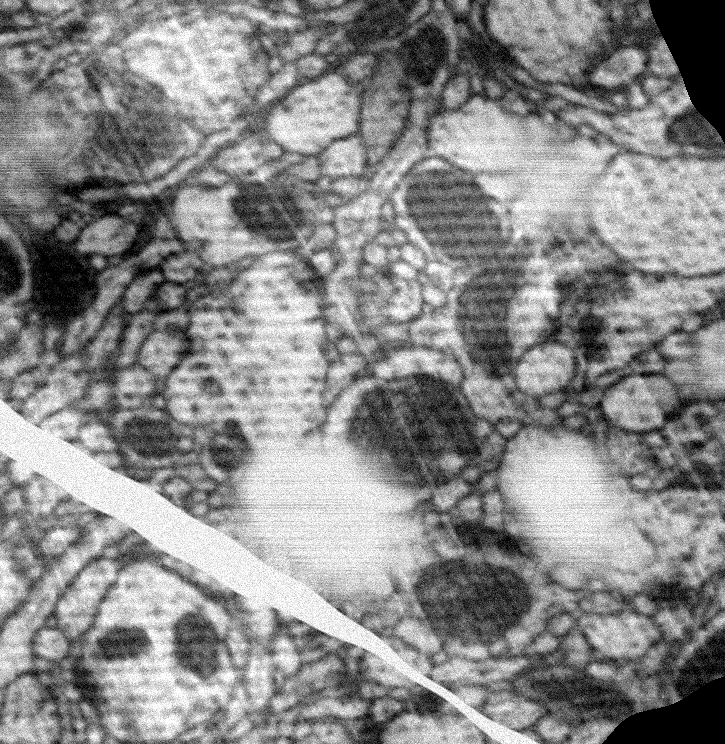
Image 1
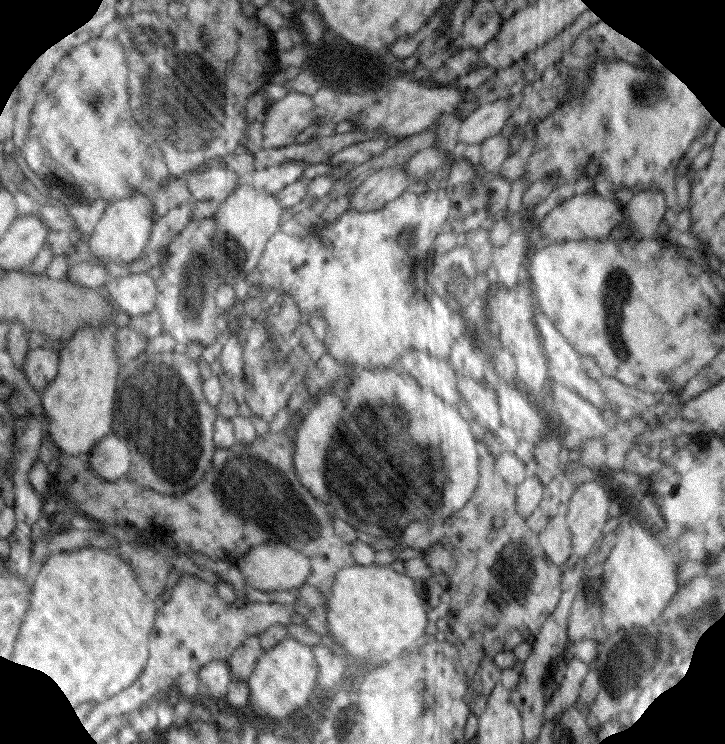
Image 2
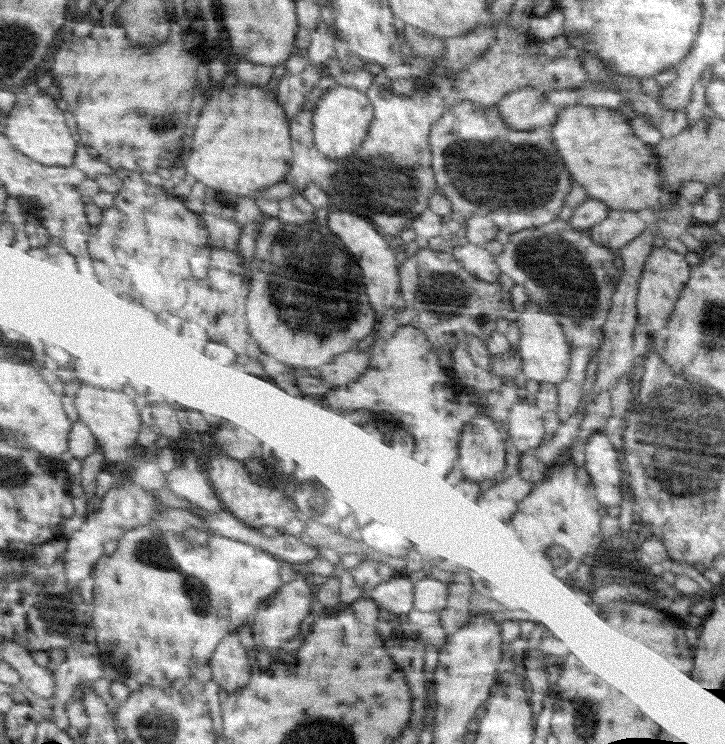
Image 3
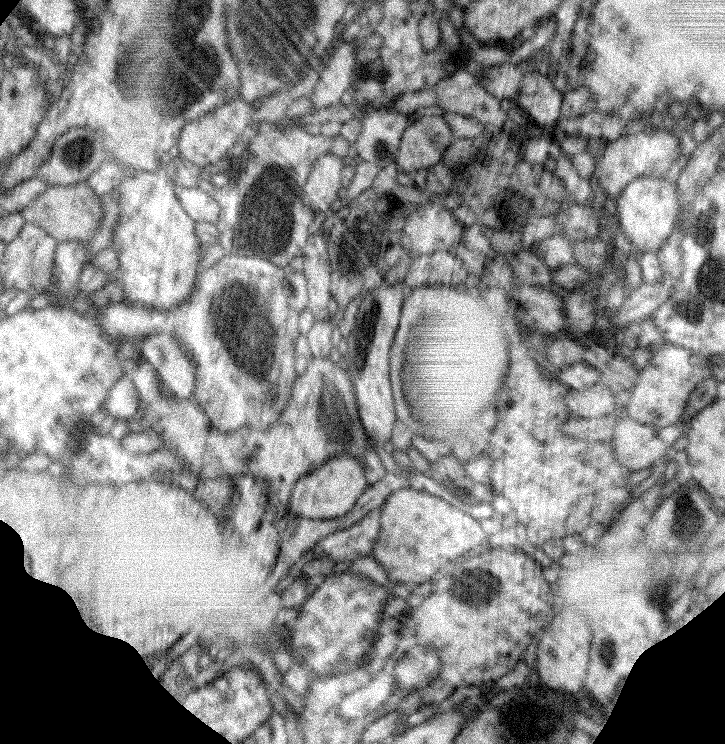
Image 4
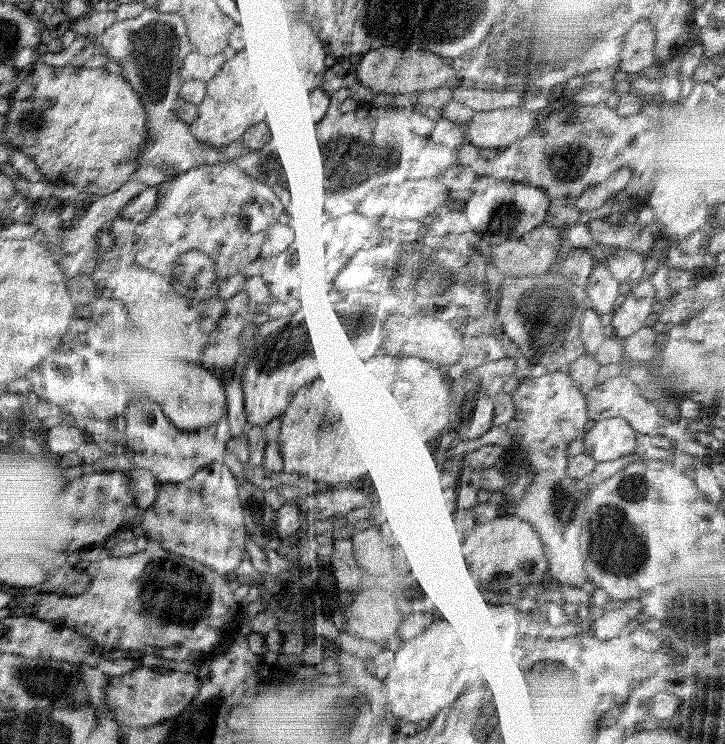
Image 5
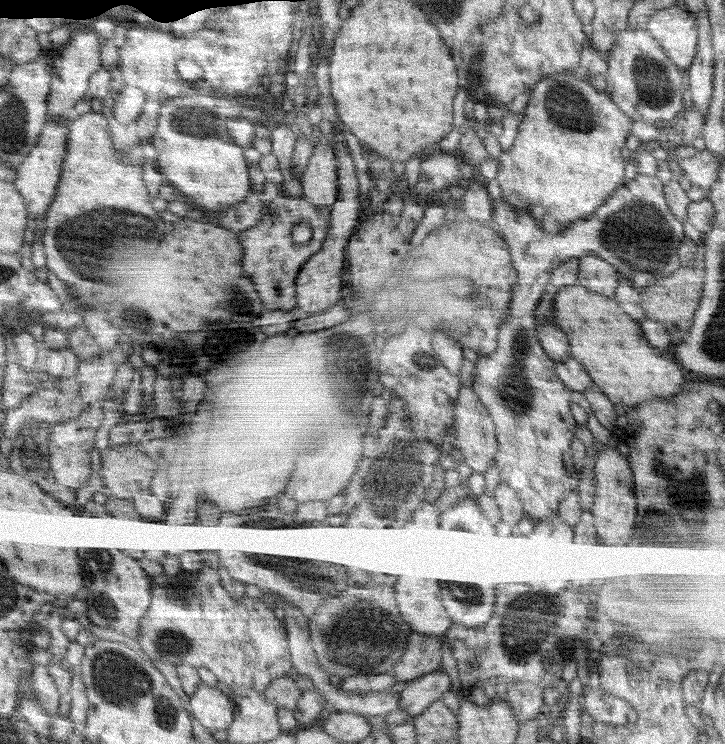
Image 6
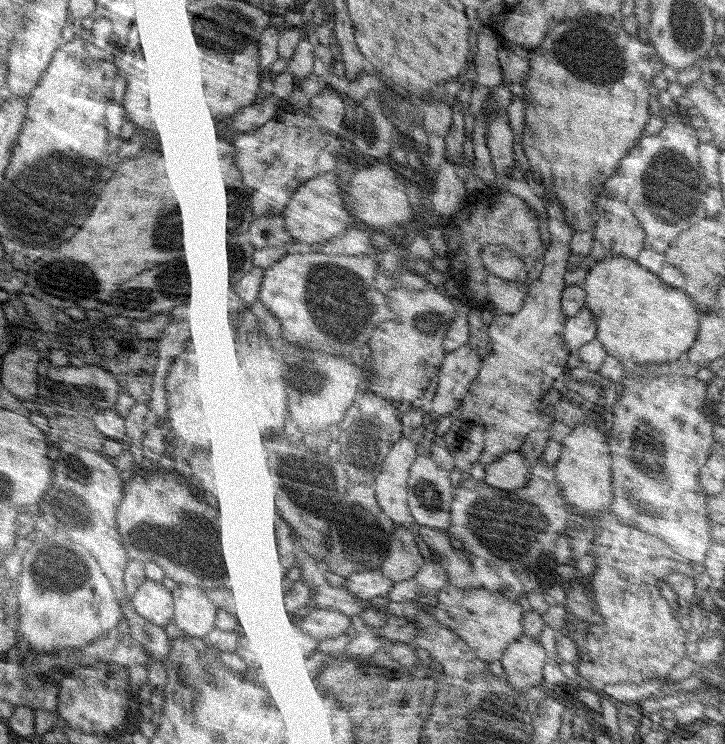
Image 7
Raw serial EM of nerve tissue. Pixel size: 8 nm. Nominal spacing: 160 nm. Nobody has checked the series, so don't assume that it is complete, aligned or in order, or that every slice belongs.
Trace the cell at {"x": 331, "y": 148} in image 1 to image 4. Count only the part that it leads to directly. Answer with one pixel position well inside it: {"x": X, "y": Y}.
{"x": 199, "y": 205}

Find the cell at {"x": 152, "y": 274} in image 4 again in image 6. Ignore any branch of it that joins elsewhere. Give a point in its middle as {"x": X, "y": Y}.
{"x": 611, "y": 348}

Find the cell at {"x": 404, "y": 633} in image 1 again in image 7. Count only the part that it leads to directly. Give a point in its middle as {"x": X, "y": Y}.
{"x": 19, "y": 383}

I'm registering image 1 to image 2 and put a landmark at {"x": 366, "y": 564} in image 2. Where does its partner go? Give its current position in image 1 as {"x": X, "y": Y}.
{"x": 507, "y": 442}

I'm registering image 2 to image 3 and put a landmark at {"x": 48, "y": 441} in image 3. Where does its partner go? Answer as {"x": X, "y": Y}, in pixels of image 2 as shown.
{"x": 642, "y": 512}

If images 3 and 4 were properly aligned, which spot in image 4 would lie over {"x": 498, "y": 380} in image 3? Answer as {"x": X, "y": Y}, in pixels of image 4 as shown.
{"x": 373, "y": 173}

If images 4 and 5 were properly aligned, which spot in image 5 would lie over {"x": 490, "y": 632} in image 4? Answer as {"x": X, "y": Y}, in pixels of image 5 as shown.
{"x": 135, "y": 624}

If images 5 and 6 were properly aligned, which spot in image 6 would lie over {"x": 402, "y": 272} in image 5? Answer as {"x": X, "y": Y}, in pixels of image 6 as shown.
{"x": 401, "y": 445}

